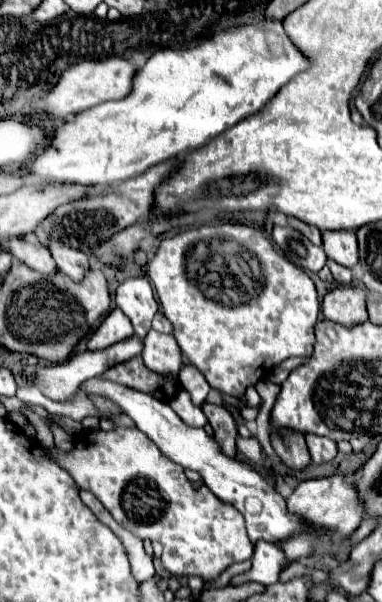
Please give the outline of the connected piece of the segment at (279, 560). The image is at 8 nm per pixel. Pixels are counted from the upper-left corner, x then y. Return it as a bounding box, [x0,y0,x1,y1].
[230,542,288,586]

